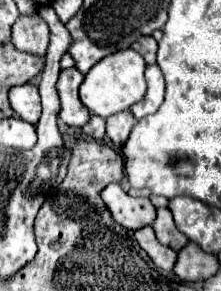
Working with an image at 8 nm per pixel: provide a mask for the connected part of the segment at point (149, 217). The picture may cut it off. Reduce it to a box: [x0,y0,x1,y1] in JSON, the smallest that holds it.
[100,183,156,231]

